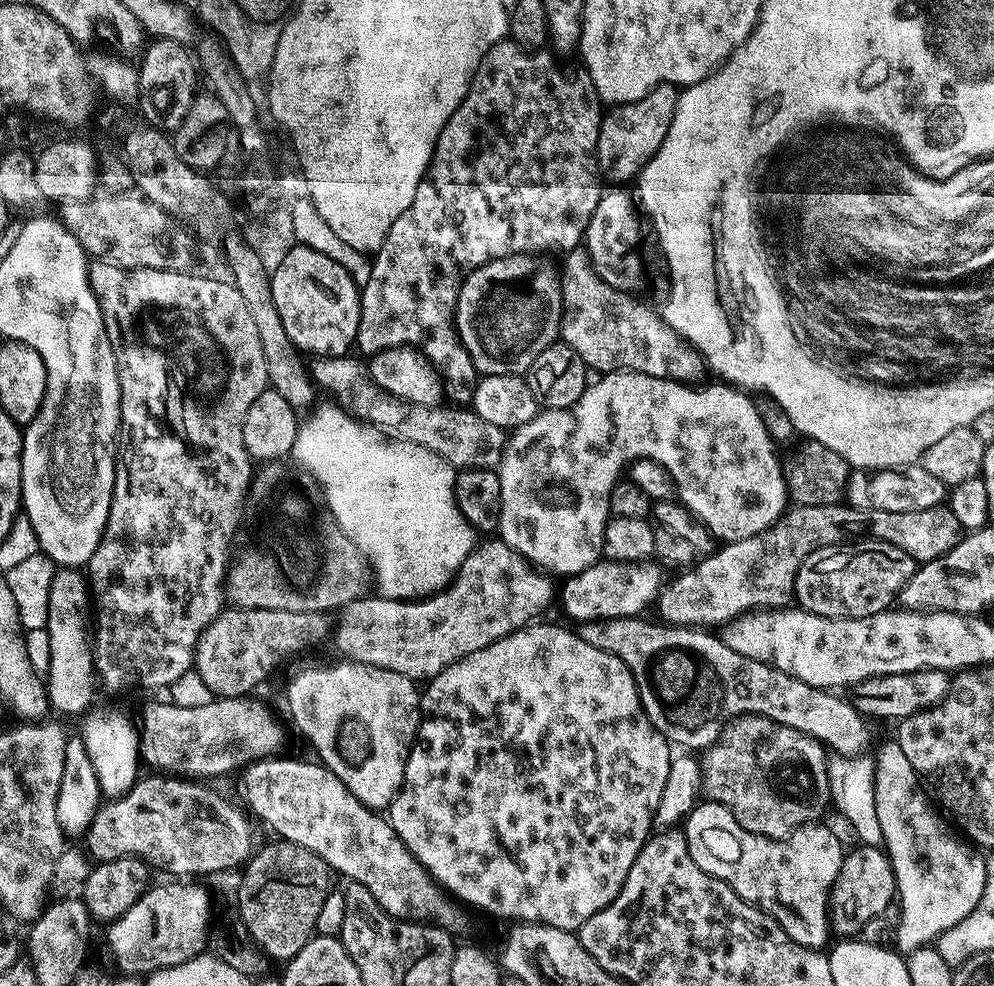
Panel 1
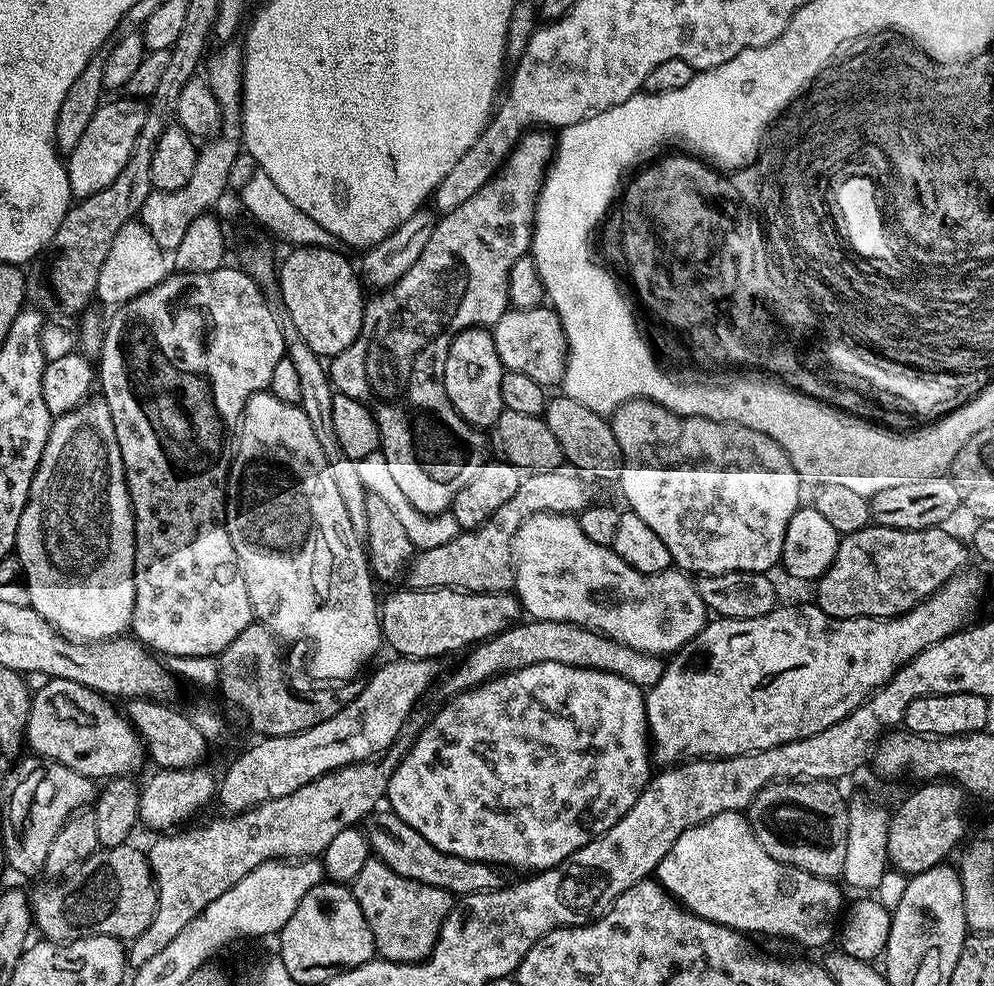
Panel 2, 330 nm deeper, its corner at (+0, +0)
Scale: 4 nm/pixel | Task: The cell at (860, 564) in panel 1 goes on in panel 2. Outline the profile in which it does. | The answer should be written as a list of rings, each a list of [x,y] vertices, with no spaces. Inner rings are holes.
[[[867,526],[839,537],[832,565],[815,581],[814,603],[826,614],[845,620],[851,616],[898,616],[908,612],[932,592],[938,591],[951,576],[965,567],[969,549],[956,536],[943,532],[943,527],[922,530],[898,530]]]

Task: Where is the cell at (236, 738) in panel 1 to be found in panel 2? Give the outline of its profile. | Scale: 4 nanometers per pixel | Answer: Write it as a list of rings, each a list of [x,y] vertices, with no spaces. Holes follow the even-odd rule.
[[[50,679],[46,686],[32,692],[26,733],[27,747],[29,749],[32,747],[38,755],[44,756],[40,758],[45,761],[66,766],[69,773],[79,777],[115,778],[132,774],[140,763],[145,763],[146,753],[143,744],[140,743],[140,736],[128,721],[127,715],[121,709],[119,712],[112,704],[115,703],[109,697],[103,696],[101,692],[90,690],[78,682]]]

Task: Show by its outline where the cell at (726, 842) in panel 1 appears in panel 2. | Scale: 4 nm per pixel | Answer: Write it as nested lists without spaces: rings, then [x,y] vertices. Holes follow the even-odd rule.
[[[743,811],[723,812],[686,829],[674,842],[666,858],[662,858],[654,876],[673,900],[704,920],[734,928],[741,934],[761,932],[764,936],[781,936],[804,948],[820,948],[823,944],[830,943],[832,927],[837,927],[842,916],[841,885],[835,879],[824,880],[821,876],[803,872],[770,858],[770,854],[766,854],[766,850],[762,850],[762,846],[754,838],[752,827]]]

